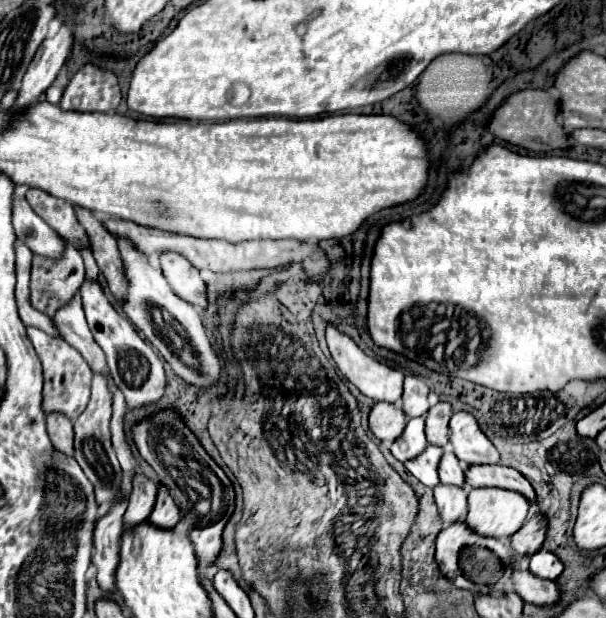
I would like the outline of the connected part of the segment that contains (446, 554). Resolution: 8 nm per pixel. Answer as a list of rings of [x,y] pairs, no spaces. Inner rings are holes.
[[[453,524],[449,528],[445,528],[439,536],[437,536],[437,564],[441,574],[451,580],[457,588],[461,590],[469,590],[469,592],[481,592],[479,586],[475,586],[473,582],[469,582],[461,568],[459,568],[459,556],[461,550],[467,548],[469,544],[481,544],[481,546],[503,546],[499,540],[491,540],[491,538],[481,538],[477,534],[473,534],[467,524]]]

